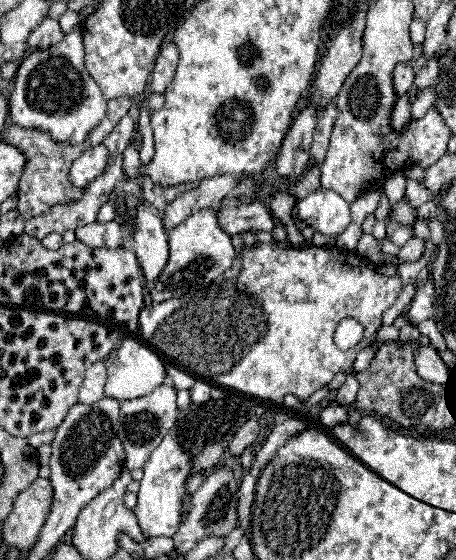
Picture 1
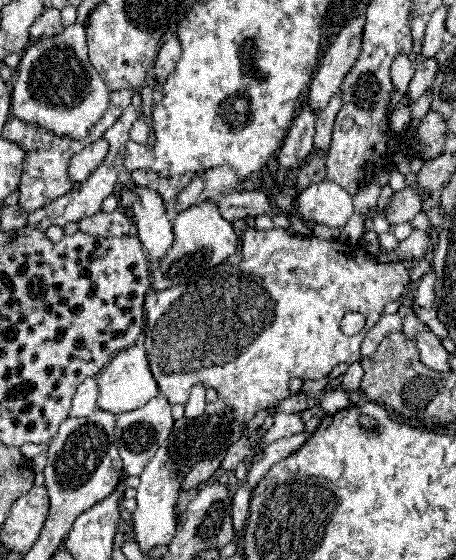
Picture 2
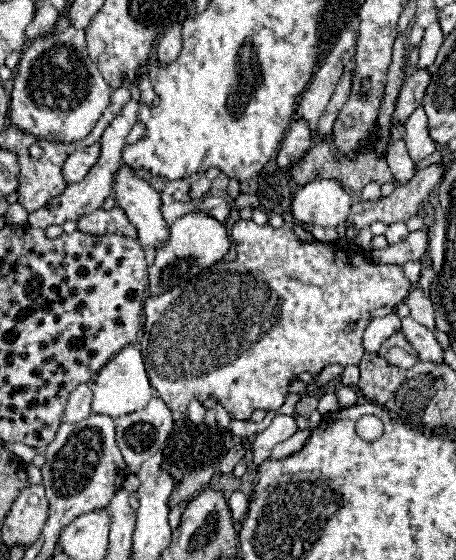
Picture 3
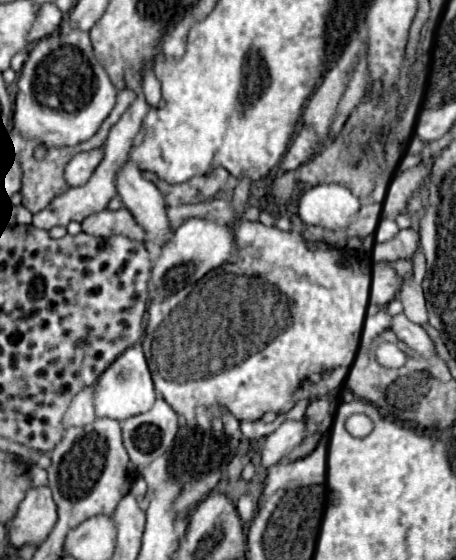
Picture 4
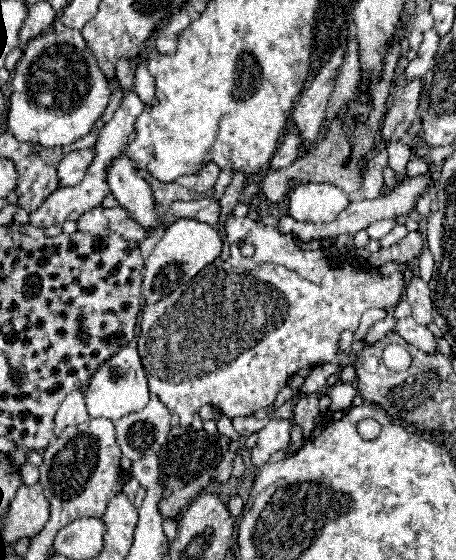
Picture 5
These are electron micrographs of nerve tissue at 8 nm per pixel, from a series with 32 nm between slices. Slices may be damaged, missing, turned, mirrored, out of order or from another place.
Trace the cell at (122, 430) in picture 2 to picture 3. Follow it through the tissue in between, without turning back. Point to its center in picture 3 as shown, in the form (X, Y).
(141, 434)

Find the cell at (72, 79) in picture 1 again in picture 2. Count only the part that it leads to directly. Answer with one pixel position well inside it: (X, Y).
(56, 87)

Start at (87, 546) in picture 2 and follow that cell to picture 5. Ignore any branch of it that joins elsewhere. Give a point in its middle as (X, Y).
(83, 541)

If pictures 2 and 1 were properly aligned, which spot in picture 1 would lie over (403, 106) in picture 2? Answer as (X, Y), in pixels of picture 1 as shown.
(401, 111)

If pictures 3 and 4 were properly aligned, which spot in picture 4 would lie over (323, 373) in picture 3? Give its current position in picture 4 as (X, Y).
(334, 376)

